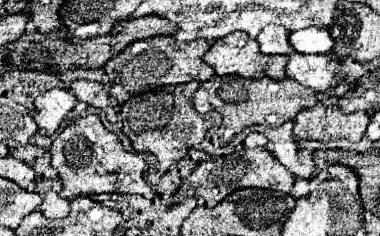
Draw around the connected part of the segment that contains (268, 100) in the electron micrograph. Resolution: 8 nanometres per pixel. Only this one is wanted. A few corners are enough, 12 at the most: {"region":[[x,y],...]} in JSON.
{"region":[[213,76],[199,84],[199,114],[227,146],[253,124],[277,128],[315,106],[315,90],[291,78]]}

